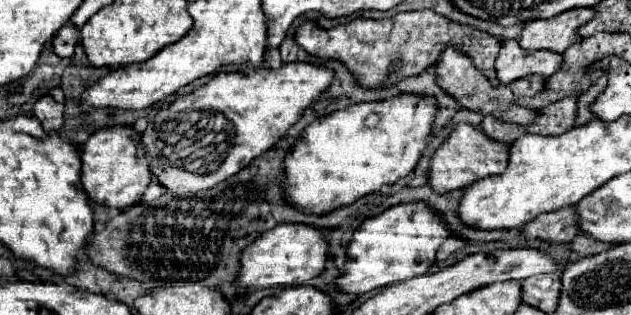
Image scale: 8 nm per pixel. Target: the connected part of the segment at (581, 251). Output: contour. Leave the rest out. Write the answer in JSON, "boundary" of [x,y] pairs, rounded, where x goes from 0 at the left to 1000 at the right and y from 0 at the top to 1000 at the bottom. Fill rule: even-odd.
{"boundary":[[[916,743],[905,768],[906,800],[926,816],[941,813],[941,806],[957,800],[964,787],[970,787],[970,781],[967,775],[957,775],[957,768],[945,768],[945,762],[938,762],[929,743]]]}

